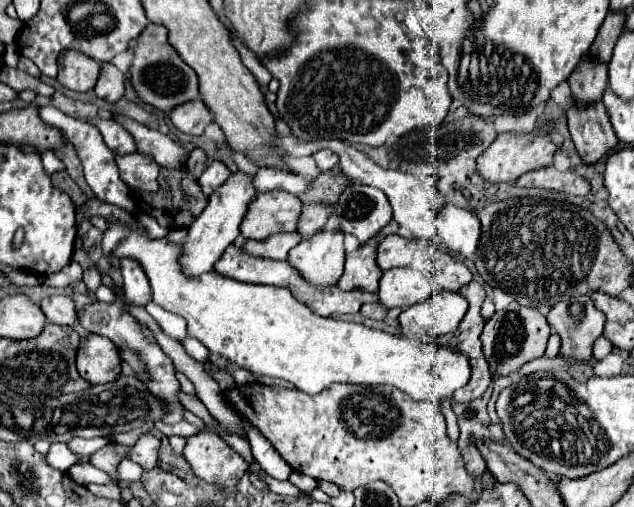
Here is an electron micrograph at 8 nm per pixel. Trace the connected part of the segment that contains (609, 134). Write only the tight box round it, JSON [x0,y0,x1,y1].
[565,101,617,163]

